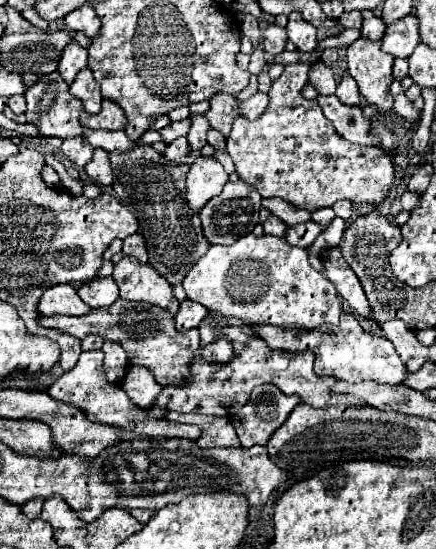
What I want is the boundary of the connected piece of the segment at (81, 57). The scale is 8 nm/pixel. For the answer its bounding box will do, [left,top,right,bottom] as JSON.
[59,40,87,84]

